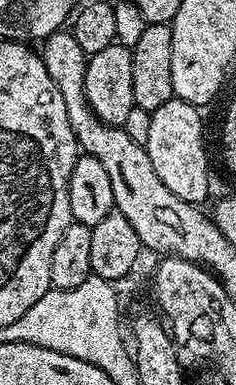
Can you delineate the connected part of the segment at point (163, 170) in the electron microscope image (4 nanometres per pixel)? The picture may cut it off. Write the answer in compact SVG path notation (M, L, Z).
M170 99L161 105L161 109L151 112L149 121L149 141L146 143L147 156L153 161L153 169L160 177L162 184L175 193L181 201L203 205L211 191L211 171L207 168L207 147L203 144L203 119L200 108L186 103L184 99Z

